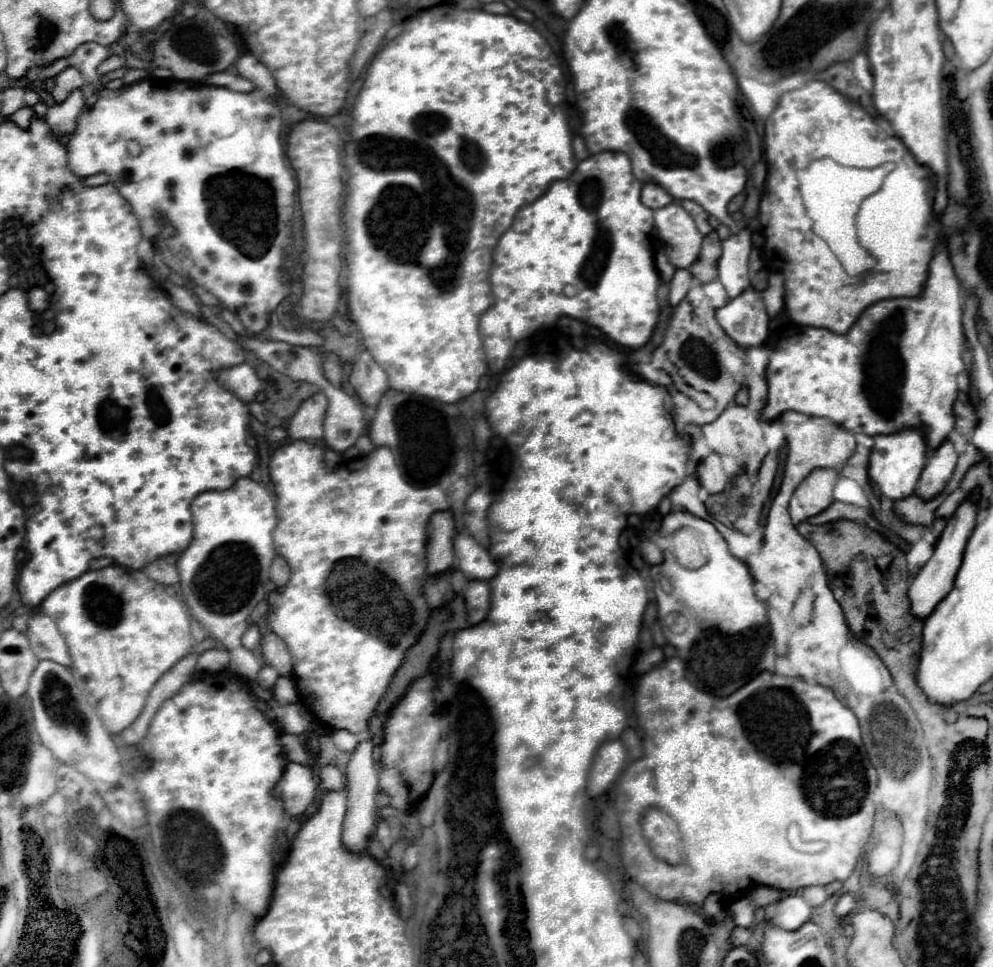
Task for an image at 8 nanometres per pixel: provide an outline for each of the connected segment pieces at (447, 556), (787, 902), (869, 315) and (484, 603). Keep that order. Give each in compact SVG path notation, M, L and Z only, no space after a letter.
M435 513L427 525L427 575L439 577L453 565L455 523L451 513Z
M793 893L793 895L783 897L777 903L777 913L773 917L773 923L781 929L795 931L809 919L811 919L811 907L805 903L805 899L801 895Z
M939 245L935 251L935 257L929 265L929 279L925 283L925 289L919 297L913 299L885 299L879 301L871 307L867 307L861 317L857 319L857 323L845 333L845 335L833 335L831 331L825 329L817 329L817 327L797 327L795 331L791 331L791 335L781 337L777 347L771 351L771 359L769 359L769 369L767 369L767 383L769 383L769 399L767 405L761 409L759 419L761 421L771 421L777 419L781 413L785 411L799 411L805 415L813 415L813 417L827 417L833 419L835 423L839 423L843 429L853 431L853 433L865 433L869 437L877 437L877 435L893 435L899 433L903 429L915 429L919 431L929 449L937 449L941 447L941 443L945 443L949 439L949 433L955 429L955 415L953 415L953 405L957 401L959 395L959 387L957 387L957 377L965 371L965 363L963 363L963 325L961 325L961 315L963 315L963 293L961 293L961 285L955 277L953 265L949 261L949 253L945 245Z
M469 581L469 587L465 591L465 605L469 623L481 623L489 611L489 585L485 581Z

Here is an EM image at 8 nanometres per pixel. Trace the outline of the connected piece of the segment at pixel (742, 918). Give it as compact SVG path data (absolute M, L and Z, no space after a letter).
M747 897L735 901L731 905L731 913L733 913L733 921L737 927L751 927L753 925L753 917L755 917L755 907L749 903Z

